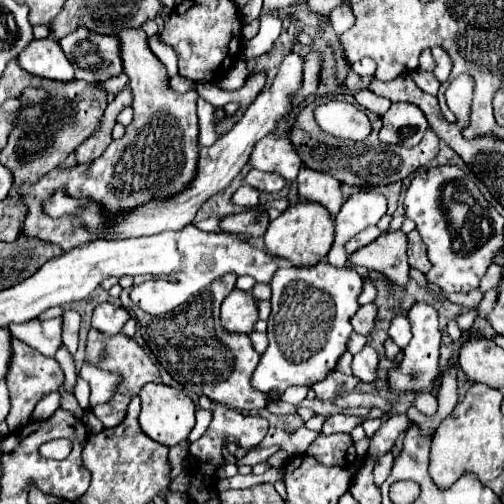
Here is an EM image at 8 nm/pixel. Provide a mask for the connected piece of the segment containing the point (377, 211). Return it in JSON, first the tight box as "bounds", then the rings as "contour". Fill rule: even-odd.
{"bounds":[327,190,387,266],"contour":[[[373,190],[353,192],[335,216],[335,242],[327,254],[327,262],[331,266],[345,266],[347,240],[351,240],[361,230],[375,226],[379,218],[385,214],[385,210],[387,200],[383,194],[377,194]]]}

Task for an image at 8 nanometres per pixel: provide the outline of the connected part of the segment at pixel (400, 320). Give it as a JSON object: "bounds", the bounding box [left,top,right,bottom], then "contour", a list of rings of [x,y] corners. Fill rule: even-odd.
{"bounds":[389,316,411,348],"contour":[[[395,316],[393,320],[391,320],[391,326],[389,326],[389,338],[399,346],[399,348],[405,348],[407,344],[409,344],[409,338],[411,338],[411,334],[409,334],[409,320],[407,320],[407,316]]]}

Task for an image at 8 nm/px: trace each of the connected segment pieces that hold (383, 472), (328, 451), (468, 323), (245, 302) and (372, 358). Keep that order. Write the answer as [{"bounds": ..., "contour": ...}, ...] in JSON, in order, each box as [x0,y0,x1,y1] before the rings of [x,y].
[{"bounds":[373,452,393,486],"contour":[[[391,452],[383,454],[381,458],[377,458],[375,468],[373,468],[373,480],[375,480],[377,486],[381,486],[381,484],[385,482],[385,478],[389,476],[389,472],[391,472],[391,464],[393,464],[393,454],[391,454]]]},{"bounds":[305,434,355,468],"contour":[[[321,434],[309,444],[309,450],[305,452],[313,456],[317,462],[323,462],[327,466],[341,466],[347,468],[355,462],[355,444],[349,434]]]},{"bounds":[456,309,477,331],"contour":[[[471,309],[469,311],[460,314],[457,317],[456,321],[458,323],[459,328],[462,331],[469,331],[476,317],[477,317],[477,311],[475,309]]]},{"bounds":[221,290,257,334],"contour":[[[233,290],[225,300],[223,300],[223,310],[221,310],[221,324],[229,332],[243,332],[251,334],[253,326],[257,322],[257,300],[243,290]]]},{"bounds":[351,346,377,382],"contour":[[[363,346],[361,352],[353,356],[351,370],[361,382],[373,382],[377,372],[377,352],[371,346]]]}]

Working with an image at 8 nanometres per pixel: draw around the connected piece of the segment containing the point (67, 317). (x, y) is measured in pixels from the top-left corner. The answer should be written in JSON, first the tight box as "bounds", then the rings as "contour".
{"bounds":[63,310,81,354],"contour":[[[75,310],[63,312],[63,342],[69,348],[71,354],[77,352],[77,334],[79,334],[79,322],[81,316]]]}

